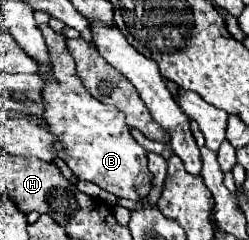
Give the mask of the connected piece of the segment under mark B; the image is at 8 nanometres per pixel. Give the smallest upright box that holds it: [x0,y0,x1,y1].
[39,24,153,202]

